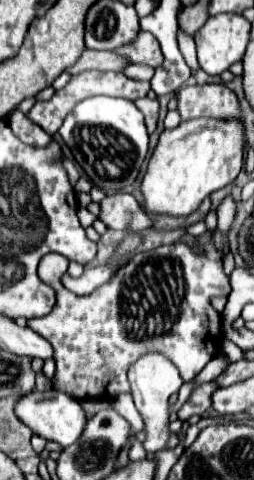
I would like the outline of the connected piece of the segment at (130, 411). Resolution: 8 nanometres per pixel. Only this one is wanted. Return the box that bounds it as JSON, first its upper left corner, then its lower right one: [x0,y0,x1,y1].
[114,393,144,432]

